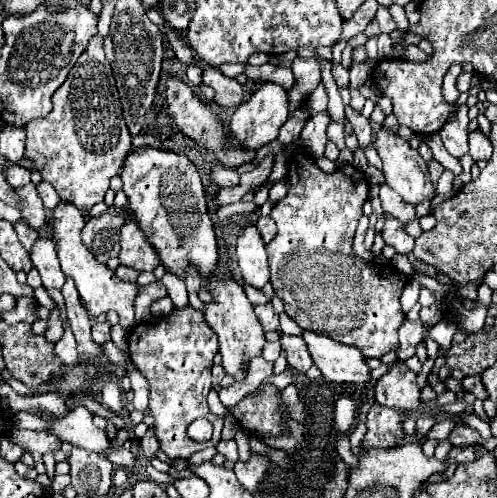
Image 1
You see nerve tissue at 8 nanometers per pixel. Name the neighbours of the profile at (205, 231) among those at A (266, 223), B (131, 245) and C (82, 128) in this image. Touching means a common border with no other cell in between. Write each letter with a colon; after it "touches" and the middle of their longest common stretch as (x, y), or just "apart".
A: apart
B: touches (148, 240)
C: touches (123, 161)

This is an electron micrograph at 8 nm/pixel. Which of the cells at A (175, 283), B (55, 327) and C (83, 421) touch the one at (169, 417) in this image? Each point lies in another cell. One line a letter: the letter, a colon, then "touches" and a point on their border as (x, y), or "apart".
A: touches (181, 308)
B: apart
C: apart

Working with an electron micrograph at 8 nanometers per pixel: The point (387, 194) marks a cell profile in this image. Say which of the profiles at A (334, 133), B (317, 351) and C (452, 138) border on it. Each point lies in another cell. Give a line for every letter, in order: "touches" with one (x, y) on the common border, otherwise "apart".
A: apart
B: apart
C: apart

